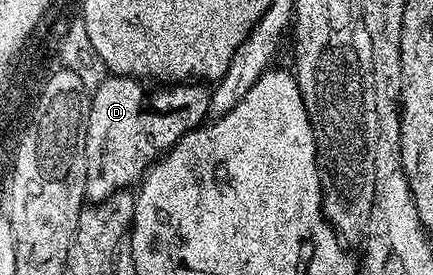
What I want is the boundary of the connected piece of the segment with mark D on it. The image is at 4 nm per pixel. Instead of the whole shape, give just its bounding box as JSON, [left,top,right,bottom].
[85,76,212,202]

